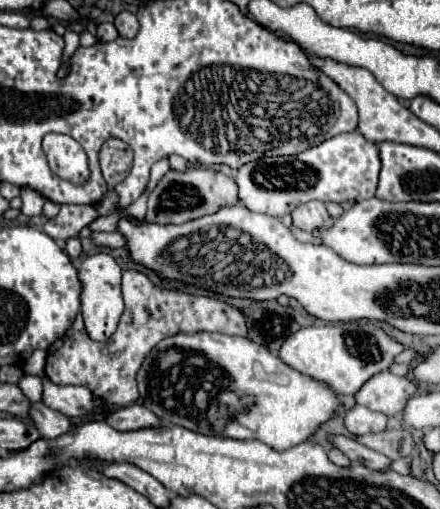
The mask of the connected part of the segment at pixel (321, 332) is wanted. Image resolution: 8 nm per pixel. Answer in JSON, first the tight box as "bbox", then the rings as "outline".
{"bbox":[279,320,405,394],"outline":[[[357,320],[301,328],[283,342],[279,358],[301,374],[329,384],[339,394],[357,394],[359,388],[369,378],[373,378],[373,374],[389,370],[395,364],[395,356],[403,350],[405,346],[391,338],[379,326],[365,320]]]}

